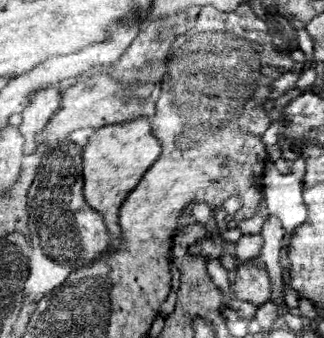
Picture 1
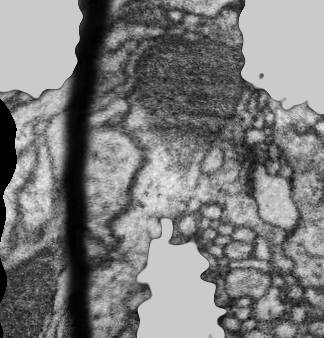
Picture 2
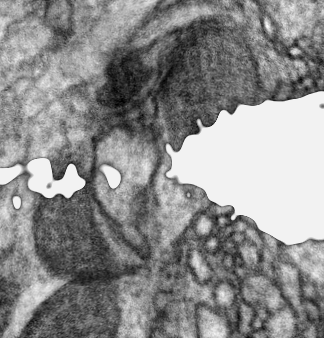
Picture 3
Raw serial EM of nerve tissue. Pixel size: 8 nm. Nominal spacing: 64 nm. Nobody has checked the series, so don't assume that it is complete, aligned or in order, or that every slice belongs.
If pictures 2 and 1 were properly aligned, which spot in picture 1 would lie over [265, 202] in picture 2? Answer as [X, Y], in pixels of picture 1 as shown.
[274, 199]

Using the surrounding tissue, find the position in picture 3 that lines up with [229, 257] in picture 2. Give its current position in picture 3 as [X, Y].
[241, 258]

